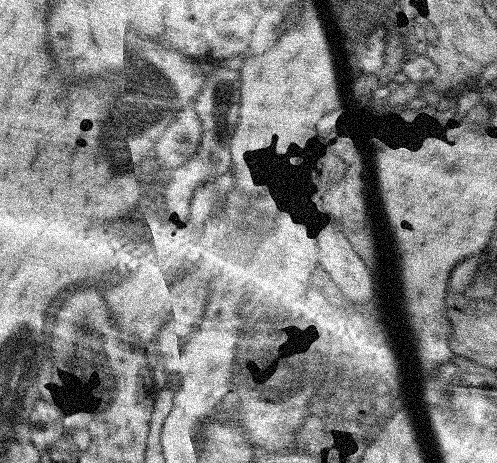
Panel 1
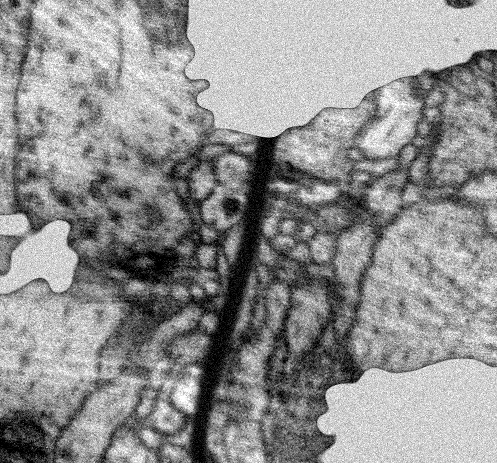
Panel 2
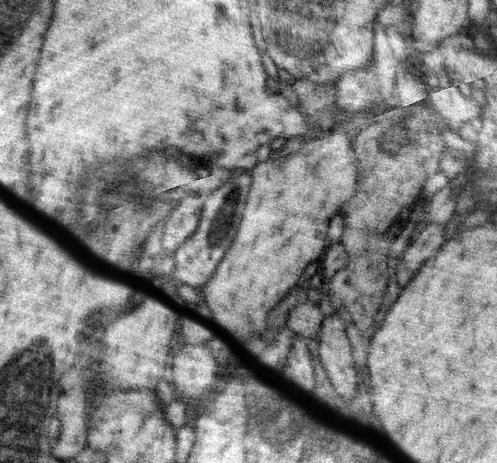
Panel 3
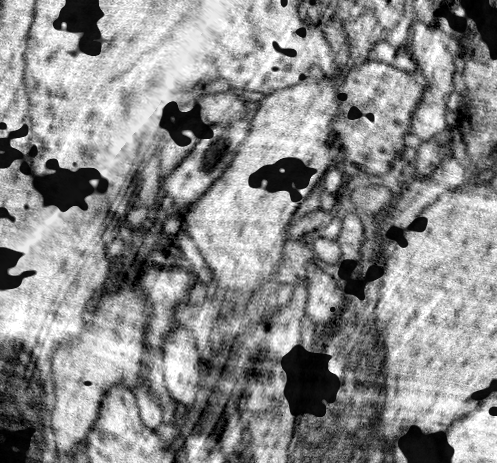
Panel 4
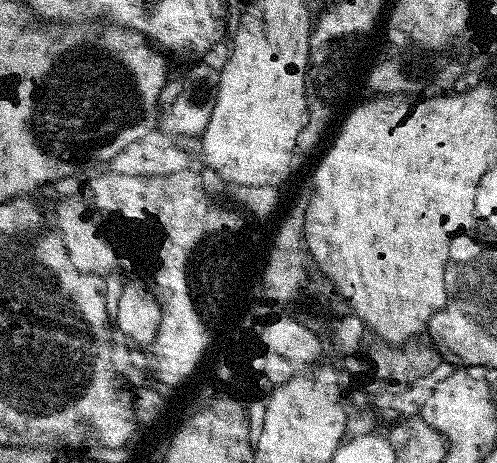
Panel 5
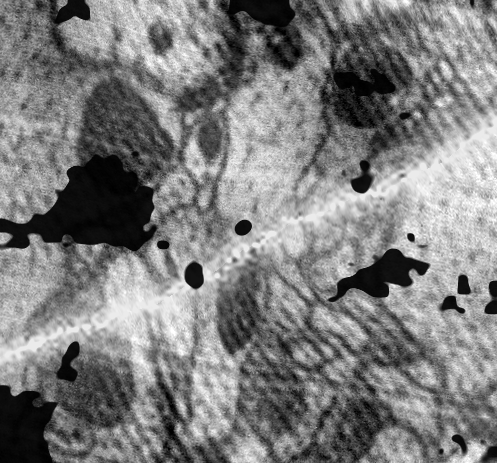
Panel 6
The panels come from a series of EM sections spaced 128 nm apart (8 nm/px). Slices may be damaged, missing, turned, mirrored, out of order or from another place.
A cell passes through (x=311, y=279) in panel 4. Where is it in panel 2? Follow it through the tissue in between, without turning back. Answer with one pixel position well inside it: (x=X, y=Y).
(x=311, y=301)

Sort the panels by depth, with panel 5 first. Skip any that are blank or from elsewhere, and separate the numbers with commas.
5, 6, 1, 3, 4, 2

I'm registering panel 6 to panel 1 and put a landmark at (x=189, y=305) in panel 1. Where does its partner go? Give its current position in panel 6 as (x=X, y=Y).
(x=185, y=337)

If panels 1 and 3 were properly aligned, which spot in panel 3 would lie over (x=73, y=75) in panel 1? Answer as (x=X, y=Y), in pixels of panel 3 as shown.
(x=66, y=139)

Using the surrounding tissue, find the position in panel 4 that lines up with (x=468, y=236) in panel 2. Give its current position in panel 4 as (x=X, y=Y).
(x=493, y=223)

